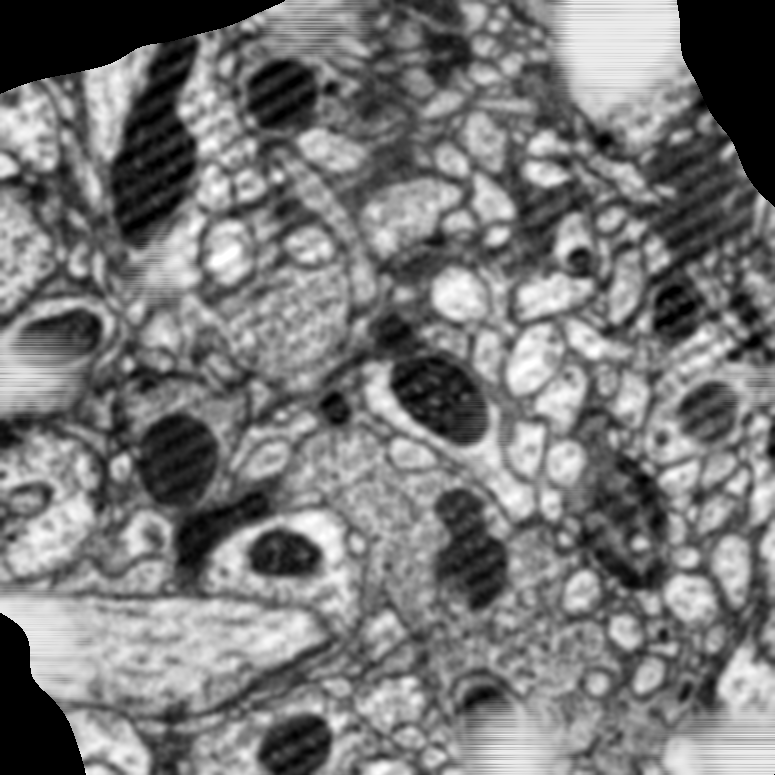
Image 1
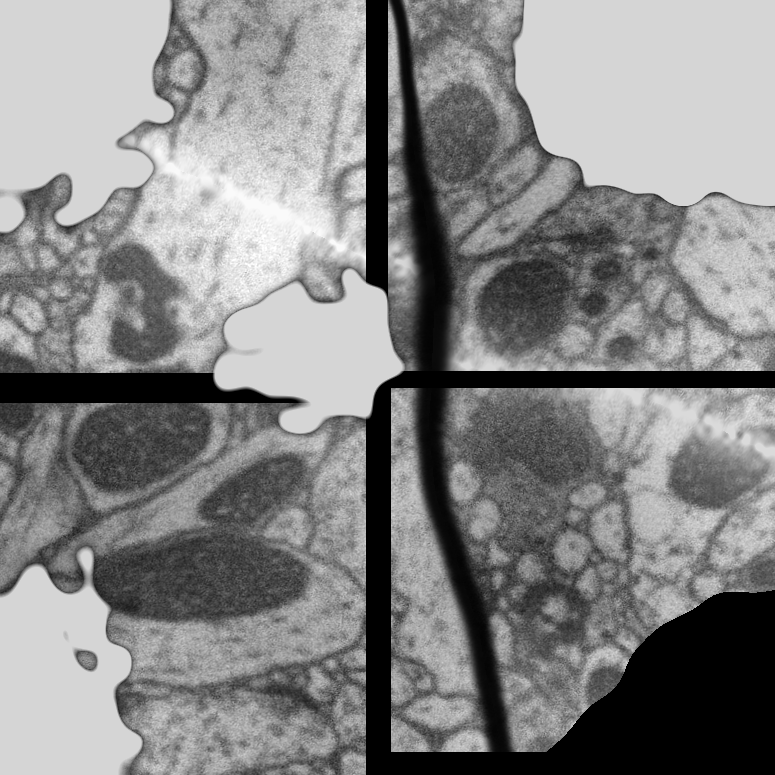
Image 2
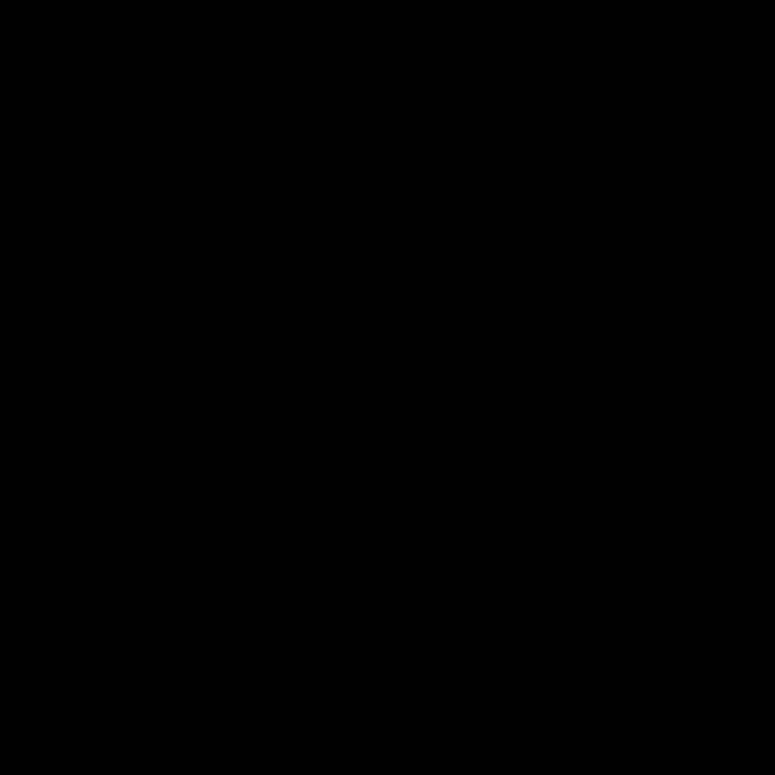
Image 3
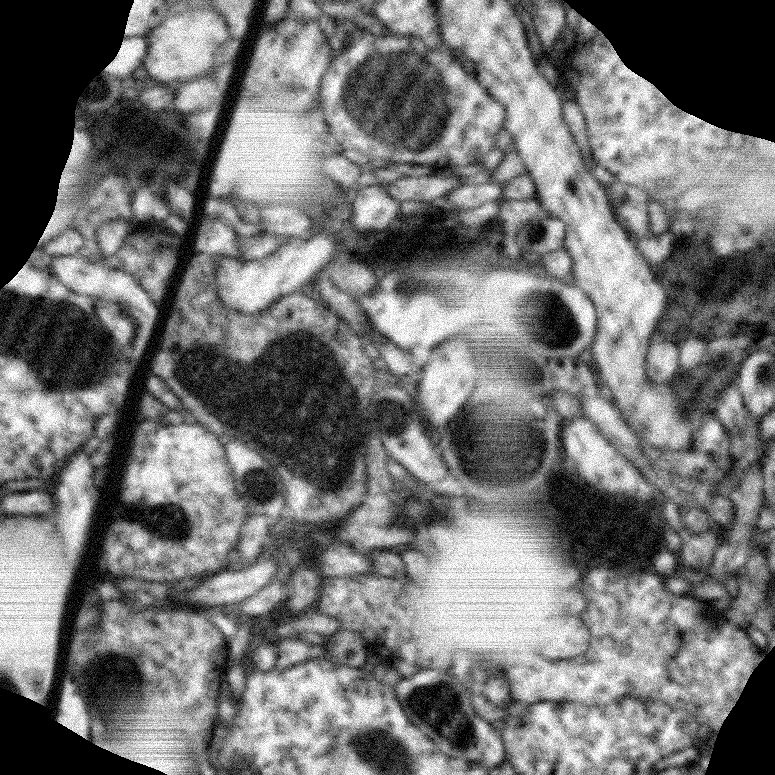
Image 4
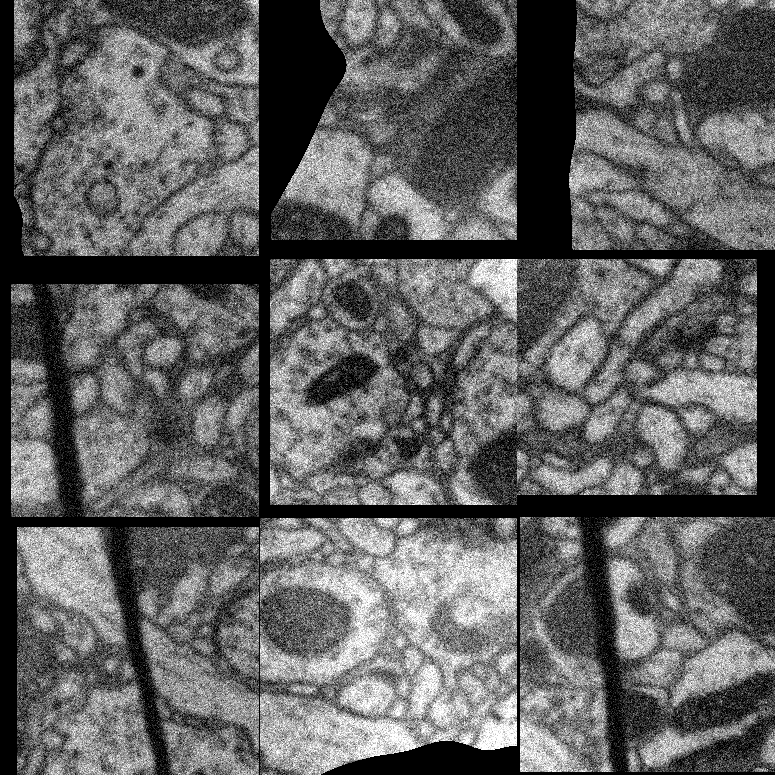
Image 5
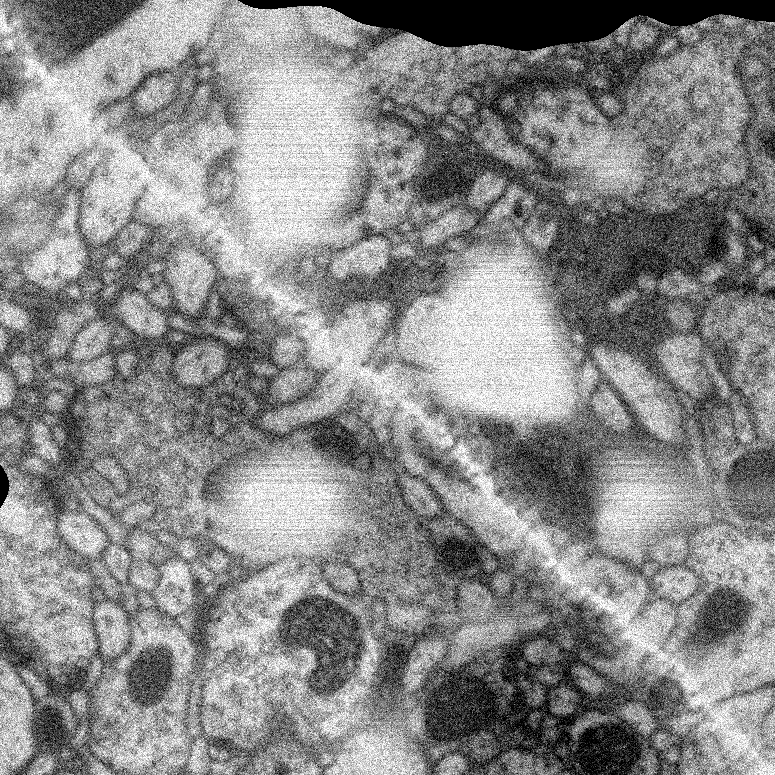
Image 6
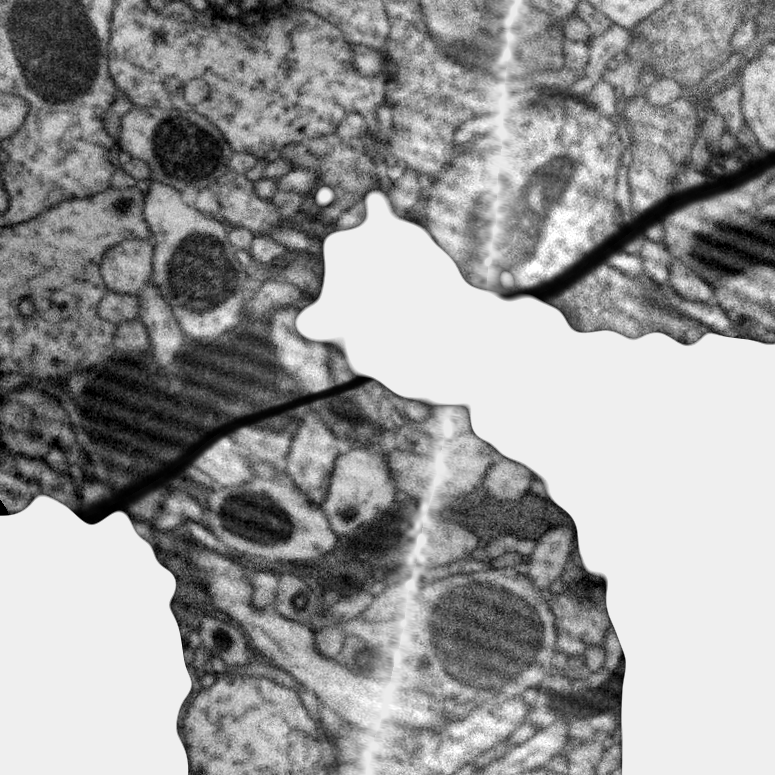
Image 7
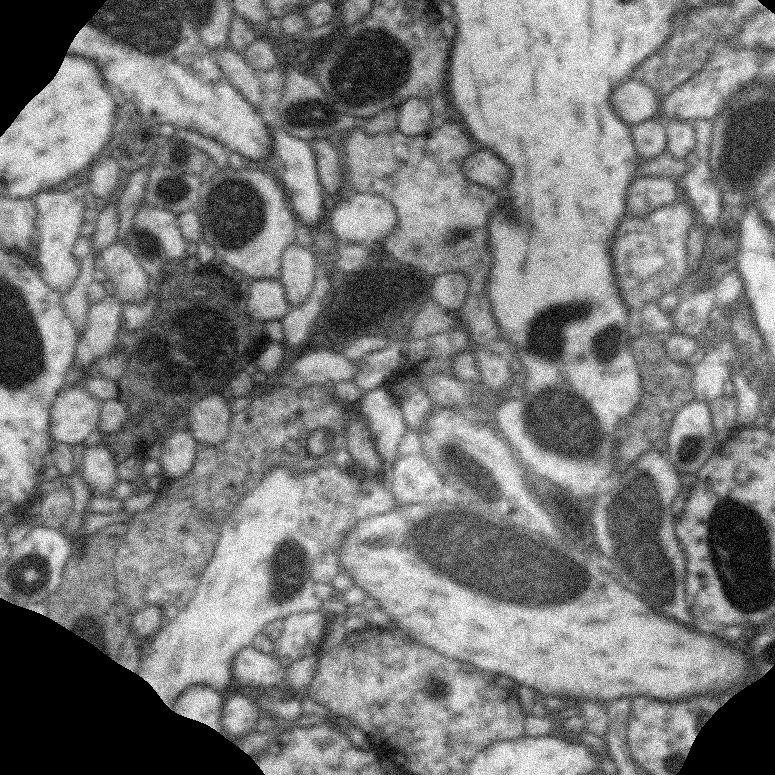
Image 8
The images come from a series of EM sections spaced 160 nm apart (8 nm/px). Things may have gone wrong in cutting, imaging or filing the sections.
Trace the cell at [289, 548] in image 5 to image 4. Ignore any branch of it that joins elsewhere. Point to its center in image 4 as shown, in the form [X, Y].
[435, 184]

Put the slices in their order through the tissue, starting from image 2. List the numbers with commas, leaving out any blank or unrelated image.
2, 8, 1, 6, 7, 4, 5

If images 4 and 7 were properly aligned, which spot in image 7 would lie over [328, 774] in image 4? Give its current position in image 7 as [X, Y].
[260, 38]

